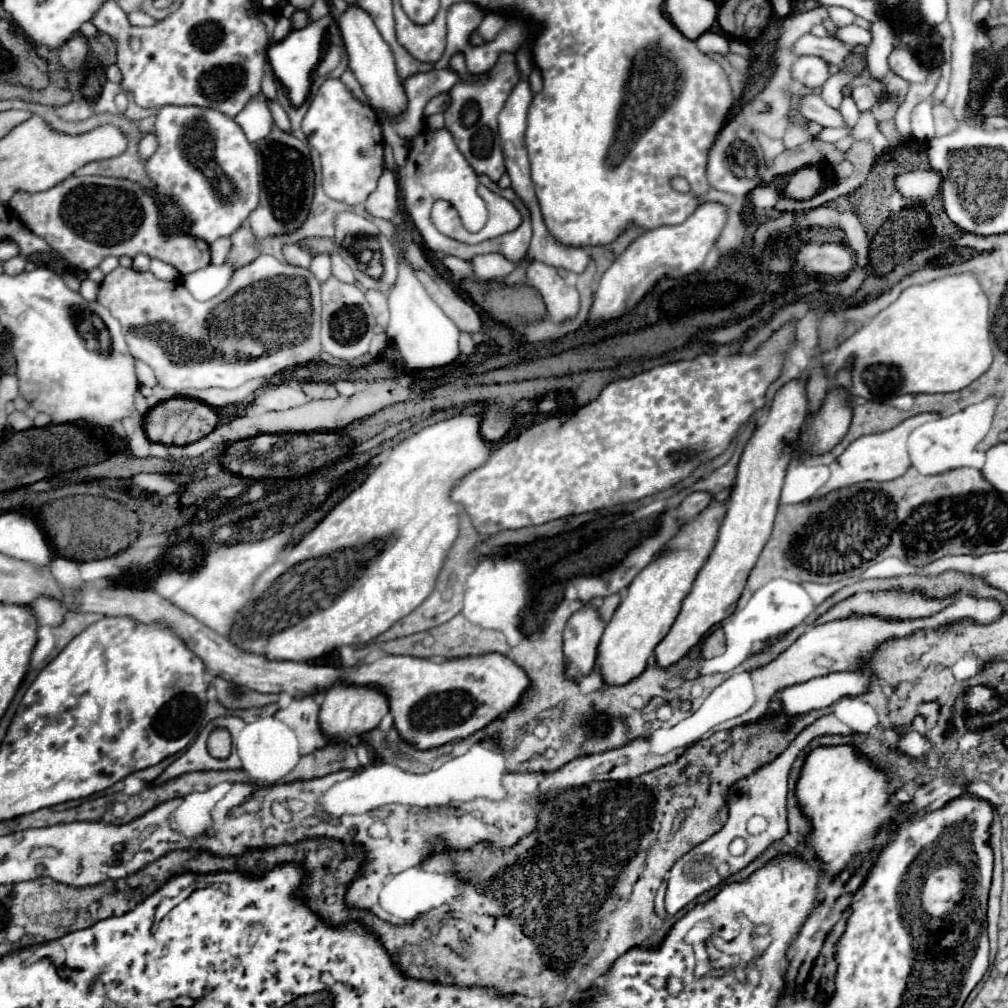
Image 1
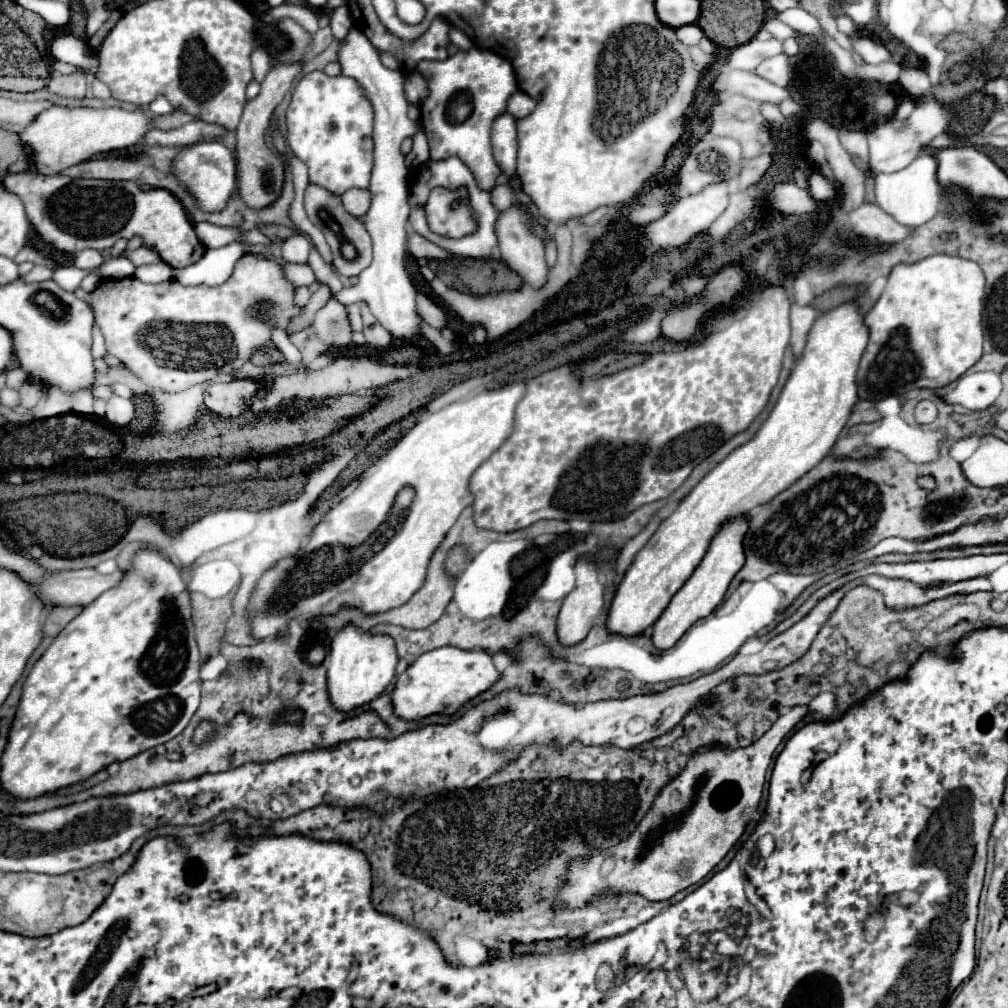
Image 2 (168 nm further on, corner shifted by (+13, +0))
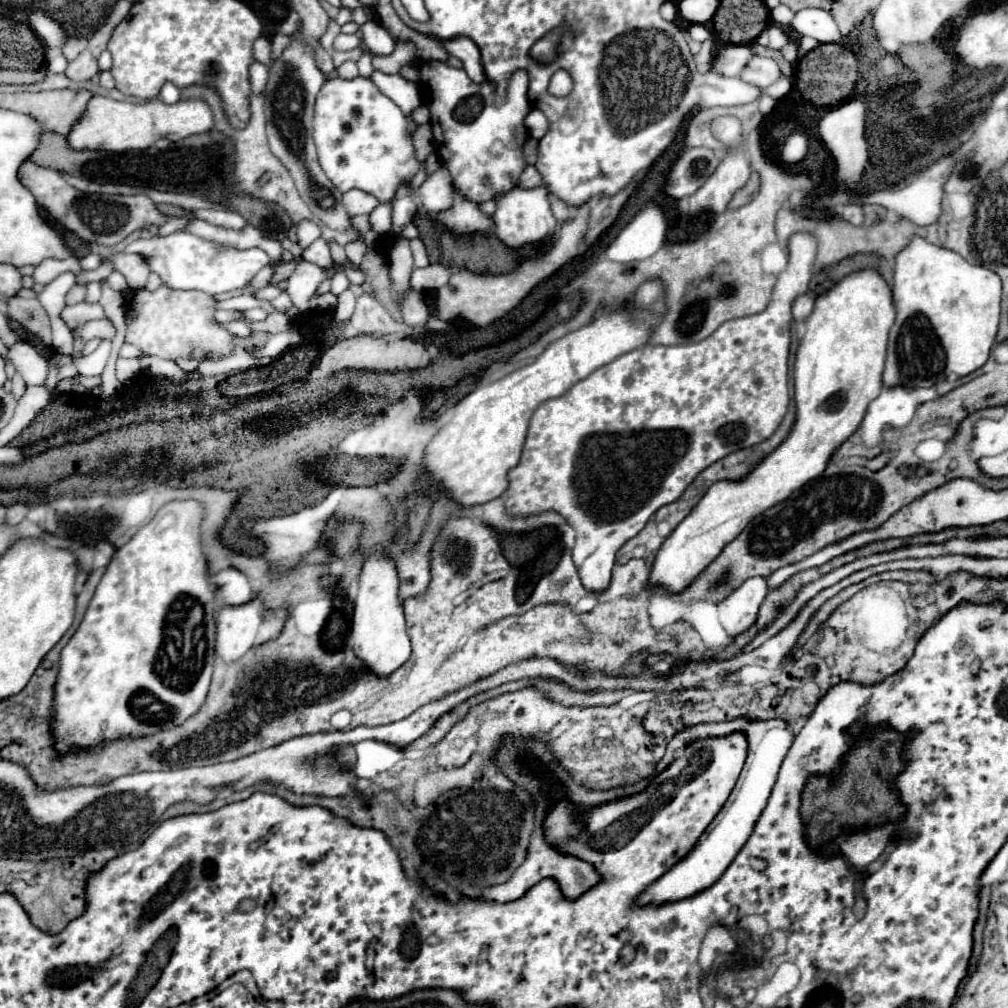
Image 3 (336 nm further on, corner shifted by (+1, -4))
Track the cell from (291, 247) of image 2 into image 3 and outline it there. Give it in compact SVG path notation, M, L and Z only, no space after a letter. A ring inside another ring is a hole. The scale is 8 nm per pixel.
M304 219L304 221L300 221L298 223L298 245L302 247L302 249L306 249L314 239L318 239L320 237L320 227L314 223L314 221L310 221L310 219Z

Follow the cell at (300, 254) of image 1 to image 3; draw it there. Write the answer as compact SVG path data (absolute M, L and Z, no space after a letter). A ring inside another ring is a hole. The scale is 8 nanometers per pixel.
M194 209L188 211L192 217L196 219L204 219L212 225L220 225L220 227L230 227L230 229L242 229L246 225L246 221L234 213L234 211L218 211L218 209Z

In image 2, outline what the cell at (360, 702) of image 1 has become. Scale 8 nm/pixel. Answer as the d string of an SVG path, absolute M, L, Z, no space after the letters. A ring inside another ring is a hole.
M356 627L342 629L330 649L330 657L326 659L326 689L328 699L332 701L332 707L336 711L348 713L352 709L358 709L366 703L372 703L376 697L380 697L392 683L398 667L398 655L394 641L390 637L374 637L368 633L362 633Z

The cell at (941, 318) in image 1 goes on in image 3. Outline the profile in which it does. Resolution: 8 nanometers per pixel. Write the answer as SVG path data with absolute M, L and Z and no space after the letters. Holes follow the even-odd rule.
M914 235L912 241L896 255L892 291L896 301L896 321L888 337L884 385L932 387L938 379L942 381L952 373L954 377L964 377L988 361L998 331L1002 293L1002 281L994 271L982 265L972 265L958 253Z

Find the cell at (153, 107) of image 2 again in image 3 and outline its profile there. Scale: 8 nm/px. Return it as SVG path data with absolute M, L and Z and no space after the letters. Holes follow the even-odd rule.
M164 83L162 91L160 91L160 97L164 103L176 103L180 99L180 89L172 83Z

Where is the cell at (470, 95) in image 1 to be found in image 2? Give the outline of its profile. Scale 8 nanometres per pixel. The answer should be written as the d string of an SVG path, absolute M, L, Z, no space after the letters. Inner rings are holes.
M472 47L444 61L420 61L416 71L426 73L430 87L428 99L420 105L420 121L426 129L430 159L460 157L474 173L480 189L490 191L500 175L490 149L490 127L496 115L506 111L508 97L518 89L510 61L488 49Z

